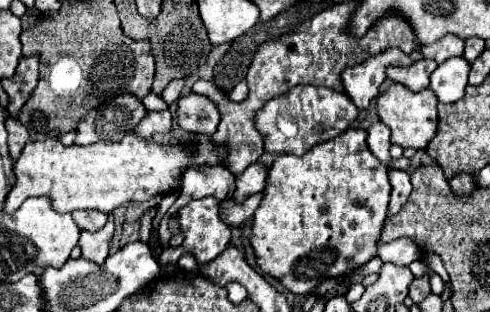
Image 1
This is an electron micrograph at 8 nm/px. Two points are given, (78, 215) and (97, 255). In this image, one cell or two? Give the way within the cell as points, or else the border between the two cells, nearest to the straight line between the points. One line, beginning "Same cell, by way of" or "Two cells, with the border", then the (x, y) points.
Two cells, with the border (82, 230), (90, 232), (99, 231), (99, 229), (102, 229), (107, 224), (109, 215)

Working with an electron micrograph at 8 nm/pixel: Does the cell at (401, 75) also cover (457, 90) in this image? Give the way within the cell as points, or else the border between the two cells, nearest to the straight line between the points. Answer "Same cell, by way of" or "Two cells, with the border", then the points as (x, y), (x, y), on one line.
Two cells, with the border (430, 88), (430, 76), (431, 73), (433, 73), (433, 71), (435, 71), (435, 69), (438, 67), (438, 64)

